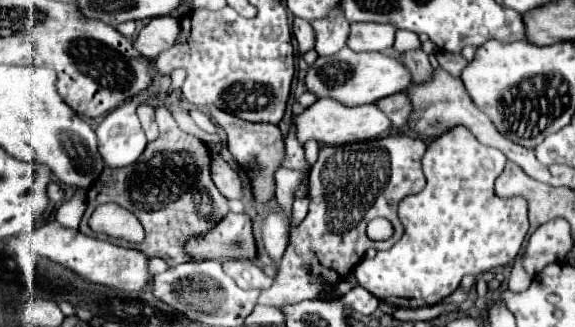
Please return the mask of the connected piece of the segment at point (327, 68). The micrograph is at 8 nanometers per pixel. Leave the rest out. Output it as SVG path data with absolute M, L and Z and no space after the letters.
M344 47L332 57L318 57L318 61L308 69L306 87L318 97L332 97L344 105L364 105L376 103L382 97L404 91L412 83L412 73L408 67L388 53L354 53Z

